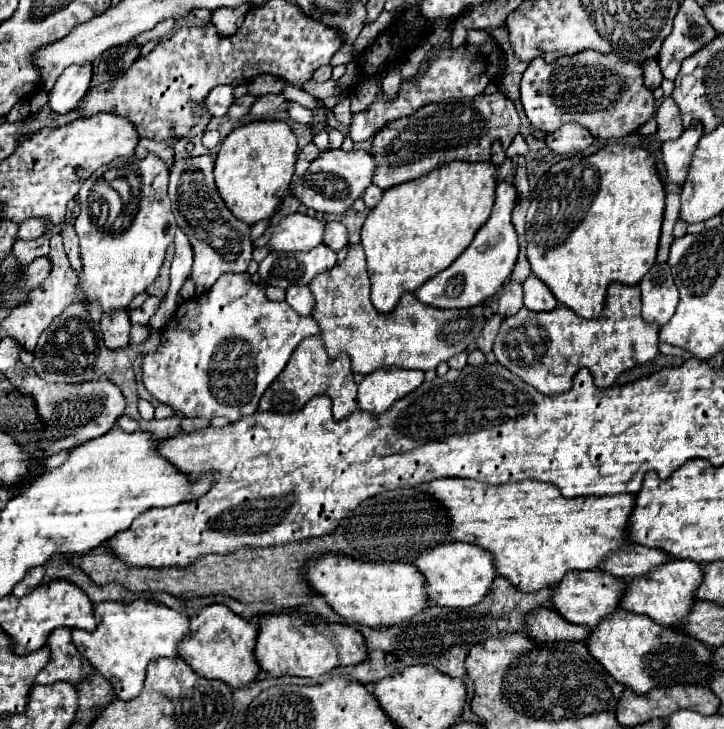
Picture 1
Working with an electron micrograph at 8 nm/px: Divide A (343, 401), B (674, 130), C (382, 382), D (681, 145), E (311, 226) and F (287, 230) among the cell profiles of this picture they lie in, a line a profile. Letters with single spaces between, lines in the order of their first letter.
A
B
C
D
E F

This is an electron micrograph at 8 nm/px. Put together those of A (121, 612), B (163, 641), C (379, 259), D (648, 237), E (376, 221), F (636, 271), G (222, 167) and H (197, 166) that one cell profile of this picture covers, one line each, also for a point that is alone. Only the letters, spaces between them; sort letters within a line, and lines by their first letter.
A B
C E
D F
G
H

